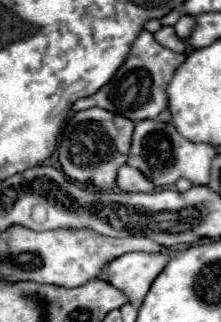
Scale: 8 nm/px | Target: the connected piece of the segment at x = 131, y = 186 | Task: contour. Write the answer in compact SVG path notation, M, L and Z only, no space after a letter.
M122 166L118 170L116 186L124 192L152 192L154 190L154 184L146 176L142 176L142 172L130 166Z

